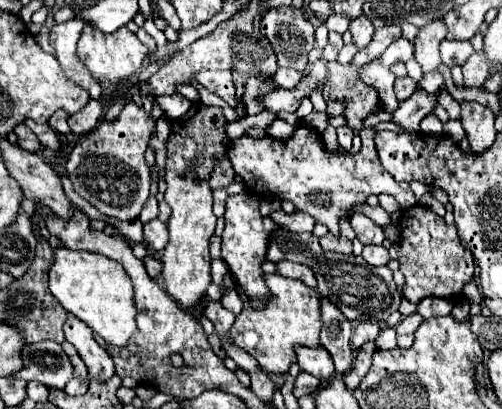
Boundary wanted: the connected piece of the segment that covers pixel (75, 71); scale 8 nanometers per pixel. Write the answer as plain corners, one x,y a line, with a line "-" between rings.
75,17
69,21
57,23
51,29
49,41
55,47
55,57
61,63
61,69
65,71
65,75
69,75
69,79
73,79
83,89
87,89
91,99
99,99
99,95
101,95
99,83
89,75
89,71
85,71
85,67
81,67
81,61
77,59
77,53
75,53
77,39
79,39
83,27
85,27
85,21
75,19

